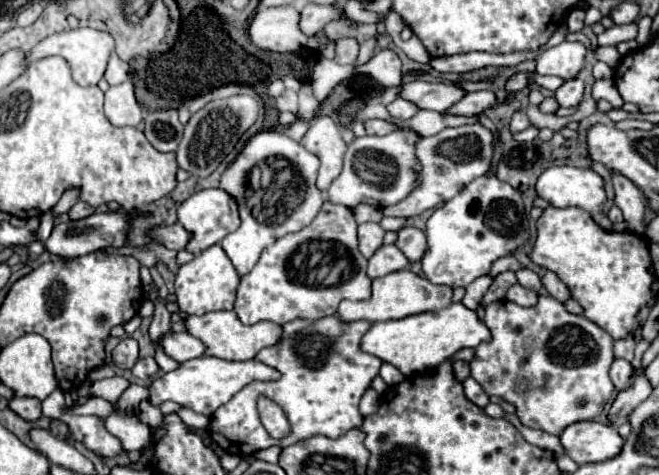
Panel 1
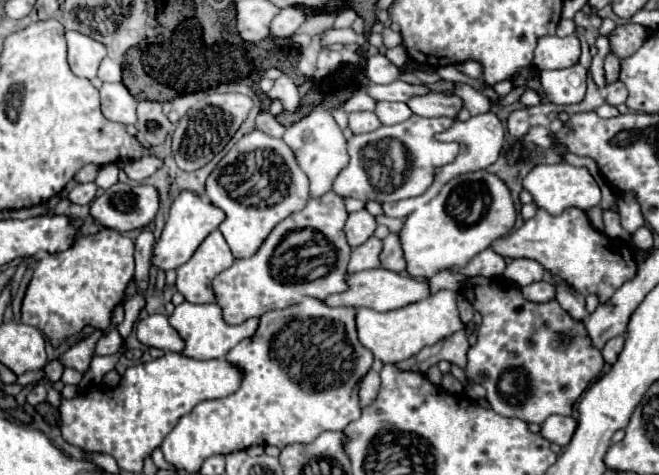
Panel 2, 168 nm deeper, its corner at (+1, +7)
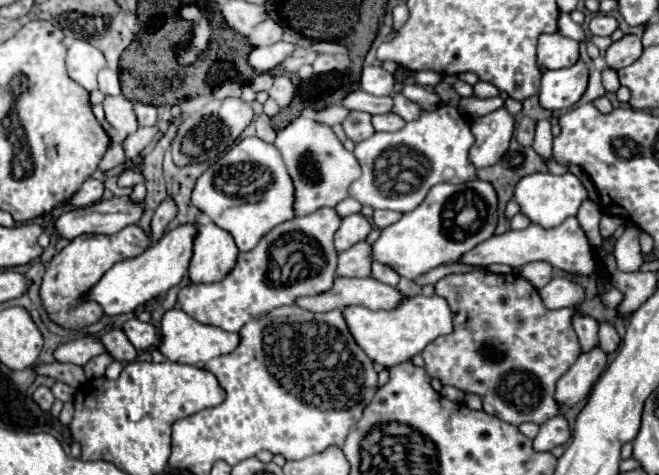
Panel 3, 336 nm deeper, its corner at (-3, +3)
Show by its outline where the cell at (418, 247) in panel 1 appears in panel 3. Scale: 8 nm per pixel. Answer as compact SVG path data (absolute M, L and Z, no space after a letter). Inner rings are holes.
M372 262L372 276L384 284L390 284L390 286L396 286L400 280L400 276L390 266L386 266L382 262Z

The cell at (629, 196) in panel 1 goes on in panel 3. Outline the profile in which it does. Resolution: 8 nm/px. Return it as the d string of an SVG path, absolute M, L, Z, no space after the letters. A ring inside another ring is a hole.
M626 222L624 234L614 244L616 266L622 272L636 272L642 266L642 254L640 254L638 234L640 234L640 230L632 222Z

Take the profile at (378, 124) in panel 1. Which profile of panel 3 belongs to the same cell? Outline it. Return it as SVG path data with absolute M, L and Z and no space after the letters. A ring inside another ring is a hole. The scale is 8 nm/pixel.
M350 112L350 116L342 122L342 126L344 126L346 136L356 144L374 134L372 116L368 112Z

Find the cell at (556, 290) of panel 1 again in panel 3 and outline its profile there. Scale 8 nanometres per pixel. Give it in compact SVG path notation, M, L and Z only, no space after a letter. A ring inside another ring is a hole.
M576 312L572 316L572 326L580 338L580 344L582 344L582 350L590 350L598 344L598 320L590 314L582 314L582 312Z

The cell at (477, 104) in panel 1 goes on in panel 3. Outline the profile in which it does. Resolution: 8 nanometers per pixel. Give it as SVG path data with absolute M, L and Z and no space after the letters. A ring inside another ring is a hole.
M392 94L392 96L394 96L394 108L392 108L392 112L396 112L398 116L402 116L406 122L416 120L422 114L420 104L404 98L402 94Z

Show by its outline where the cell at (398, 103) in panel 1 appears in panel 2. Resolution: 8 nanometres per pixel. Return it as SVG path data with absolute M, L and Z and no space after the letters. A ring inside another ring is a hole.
M378 102L374 114L382 124L398 124L412 116L410 108L404 102Z

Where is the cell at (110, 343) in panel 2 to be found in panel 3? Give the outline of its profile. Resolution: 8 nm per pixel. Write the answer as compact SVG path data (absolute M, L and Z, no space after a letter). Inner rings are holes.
M86 336L86 338L80 338L80 340L72 340L60 348L54 350L54 358L58 362L72 362L72 364L80 364L84 366L90 358L94 356L100 356L104 354L106 348L104 344L94 338L94 336Z

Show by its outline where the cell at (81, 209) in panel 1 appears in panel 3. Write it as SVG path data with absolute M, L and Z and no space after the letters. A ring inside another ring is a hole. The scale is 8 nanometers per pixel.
M88 178L80 190L68 200L64 202L64 206L74 206L74 208L84 208L84 206L90 206L94 202L98 202L102 198L102 192L104 192L104 184L100 180L94 180L94 178Z

